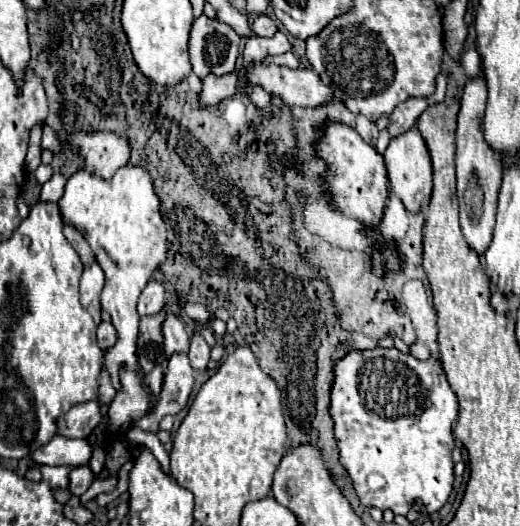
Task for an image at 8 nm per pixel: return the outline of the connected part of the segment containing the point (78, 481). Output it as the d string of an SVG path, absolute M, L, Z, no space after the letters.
M78 466L78 468L74 468L68 478L70 478L68 490L70 490L74 496L82 496L82 494L90 488L90 484L94 482L94 474L92 474L92 470L90 470L88 466Z

